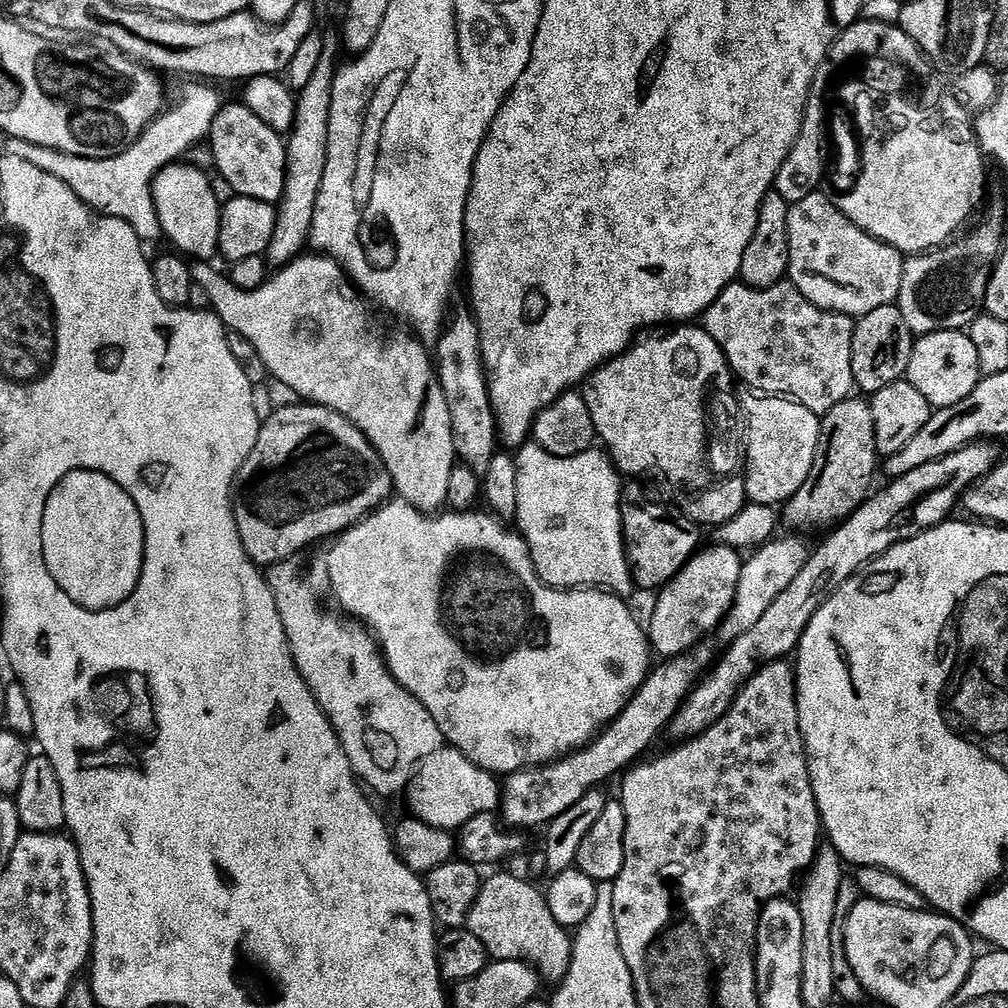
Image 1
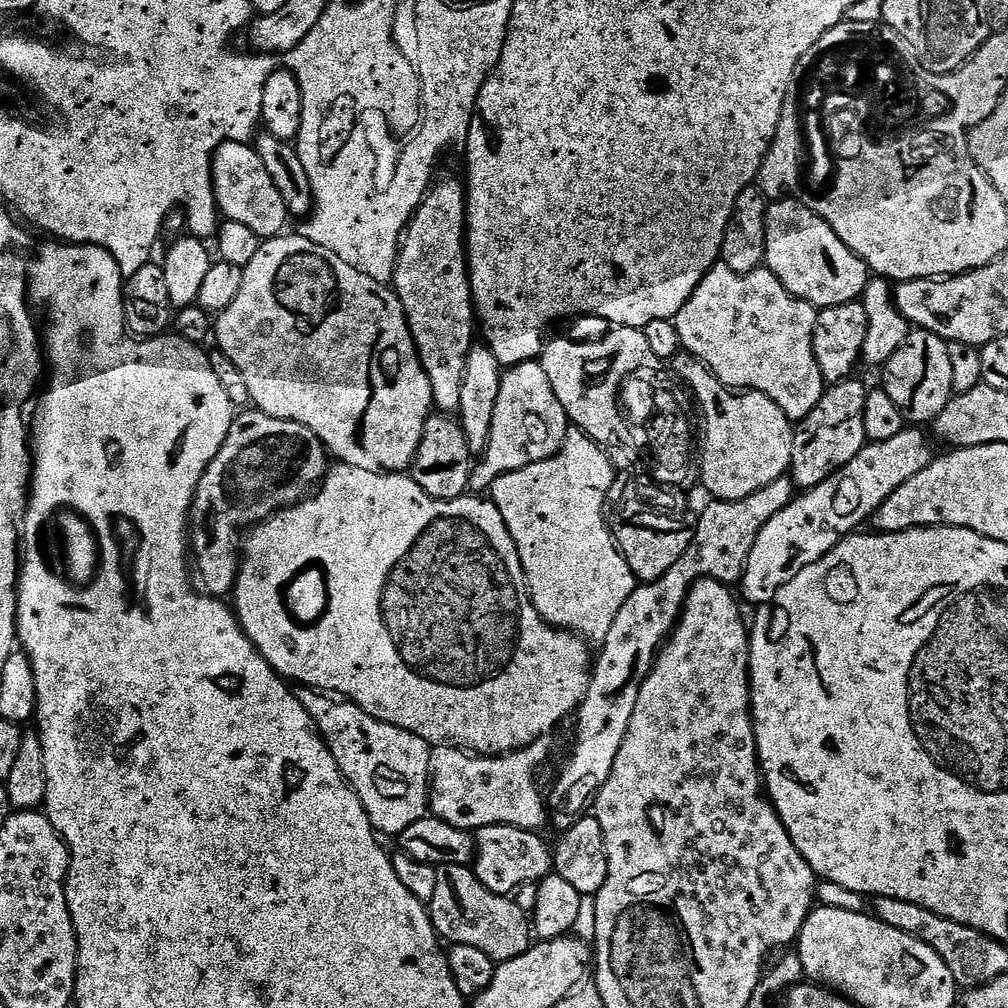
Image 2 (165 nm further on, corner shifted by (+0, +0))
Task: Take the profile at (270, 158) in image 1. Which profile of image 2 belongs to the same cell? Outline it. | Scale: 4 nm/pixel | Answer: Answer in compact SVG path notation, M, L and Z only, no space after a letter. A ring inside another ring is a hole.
M227 143L217 150L212 162L212 186L216 190L219 211L223 215L225 212L231 223L241 224L259 238L276 238L285 231L284 223L289 222L290 215L283 204L282 194L274 186L262 158L251 143Z

